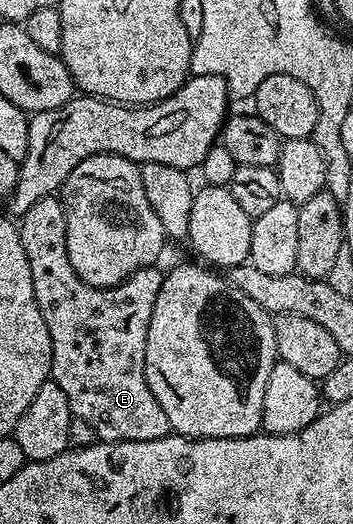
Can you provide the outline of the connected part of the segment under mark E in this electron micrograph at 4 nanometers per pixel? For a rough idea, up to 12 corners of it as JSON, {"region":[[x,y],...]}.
{"region":[[61,198],[17,228],[50,379],[103,443],[171,434],[148,389],[163,272],[115,287],[68,261]]}

